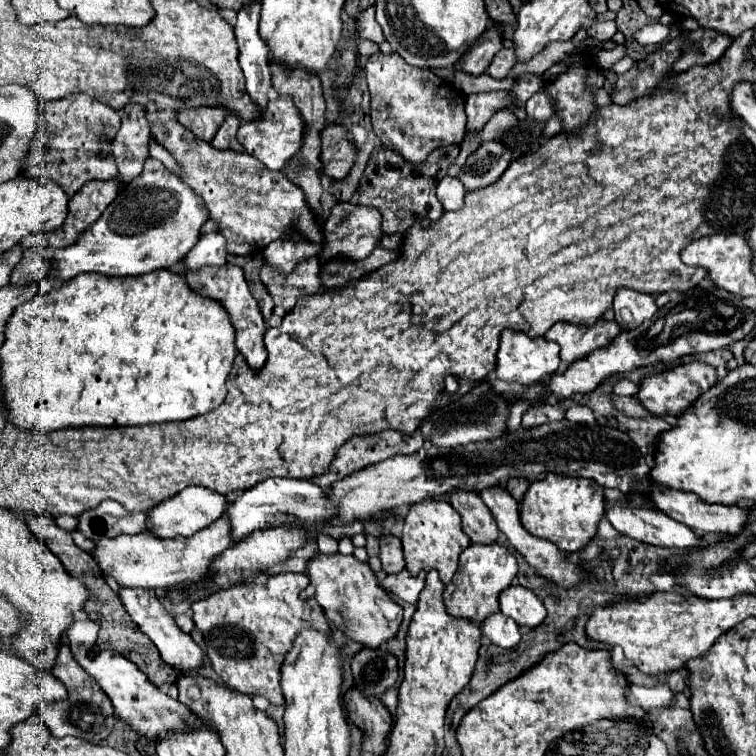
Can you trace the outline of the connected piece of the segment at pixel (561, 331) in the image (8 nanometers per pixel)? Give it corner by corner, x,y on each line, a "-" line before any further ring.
597,321
597,325
581,327
573,323
555,323
547,333
545,339
555,341
561,347
561,371
565,371
573,361
587,357
595,349
609,345
621,327
615,321

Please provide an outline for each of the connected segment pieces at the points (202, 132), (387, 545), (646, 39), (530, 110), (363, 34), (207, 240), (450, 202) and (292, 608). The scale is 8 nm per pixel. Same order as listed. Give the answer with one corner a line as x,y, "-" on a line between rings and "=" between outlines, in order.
217,105
217,107
197,107
189,111
179,111
177,119
189,131
193,131
195,137
203,141
211,141
227,115
229,111
223,105
=
383,535
379,559
383,563
383,571
387,571
387,573
399,573
401,569
405,569
401,539
395,535
=
649,23
649,25
645,25
643,29
639,29
639,31
635,33
635,41
639,41
641,45
663,43
663,41
667,39
669,31
671,31
671,27
667,27
667,25
661,25
661,23
=
543,91
533,95
527,101
525,109
527,109
527,117
533,117
535,121
547,121
553,115
553,103
551,103
551,99
=
369,7
361,13
357,13
357,37
363,41
373,41
373,43
383,43
385,41
385,35
381,33
381,25
377,25
377,19
375,19
375,7
=
221,233
203,235
185,257
185,269
199,269
203,265
225,265
225,263
227,263
227,249
225,237
221,237
=
443,177
443,181
437,185
437,199
441,201
441,205
445,207
445,211
455,211
463,207
463,199
465,199
467,191
461,185
459,179
455,177
=
279,573
265,581
241,583
211,593
191,605
195,627
207,643
207,657
215,673
231,689
245,695
263,695
271,705
283,705
279,691
279,667
285,651
297,633
305,627
327,631
329,623
321,607
311,599
303,601
299,593
309,585
305,573

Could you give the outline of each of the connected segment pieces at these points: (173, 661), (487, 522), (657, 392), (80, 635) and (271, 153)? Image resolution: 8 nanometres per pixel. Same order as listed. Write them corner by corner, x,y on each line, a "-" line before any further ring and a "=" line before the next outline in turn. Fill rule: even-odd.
121,589
121,591
119,591
119,597
121,597
123,607
127,609
129,617
131,617
131,619
139,625
139,629
155,643
155,647
157,647
159,653
161,653
161,659
163,659
167,665
171,665
171,667
175,667
175,669
179,669
179,671
197,671
197,669
203,667
203,655
205,655
203,649
191,639
191,635
183,633
183,631
175,625
173,617
163,609
163,605
157,601
157,597
155,597
155,593
153,593
151,589
=
449,493
449,503
463,519
463,531
473,543
497,541
499,529
493,523
491,511
477,493
=
685,363
685,365
677,365
673,369
661,371
661,373
653,373
653,375
645,375
639,383
639,393
637,399
639,403
653,415
679,415
681,411
685,411
701,393
705,393
709,387
713,387
717,383
717,373
711,365
707,363
=
89,619
73,621
73,625
67,629
69,647
71,647
71,653
77,659
77,663
107,693
107,697
111,699
111,703
115,707
115,713
123,721
127,721
137,733
147,735
151,739
161,739
169,731
183,731
187,727
197,727
201,723
193,711
189,711
177,699
171,699
169,695
165,695
157,687
153,687
149,683
147,675
137,669
137,665
133,665
125,657
117,657
113,651
101,651
99,647
95,647
97,631
99,631
99,625
95,621
89,621
=
277,97
275,101
271,101
267,111
263,111
253,121
241,123
241,127
237,131
237,139
245,147
245,151
249,155
253,155
255,159
259,159
271,171
279,171
285,165
285,161
289,161
291,157
295,157
301,151
303,137
305,137
305,121
293,101
293,97

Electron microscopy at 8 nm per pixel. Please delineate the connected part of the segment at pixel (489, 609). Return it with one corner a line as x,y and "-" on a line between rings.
469,545
459,559
459,569
453,575
453,581
445,587
445,605
447,611
455,617
469,617
475,623
481,623
491,613
499,611
499,593
507,589
517,575
517,559
503,545

